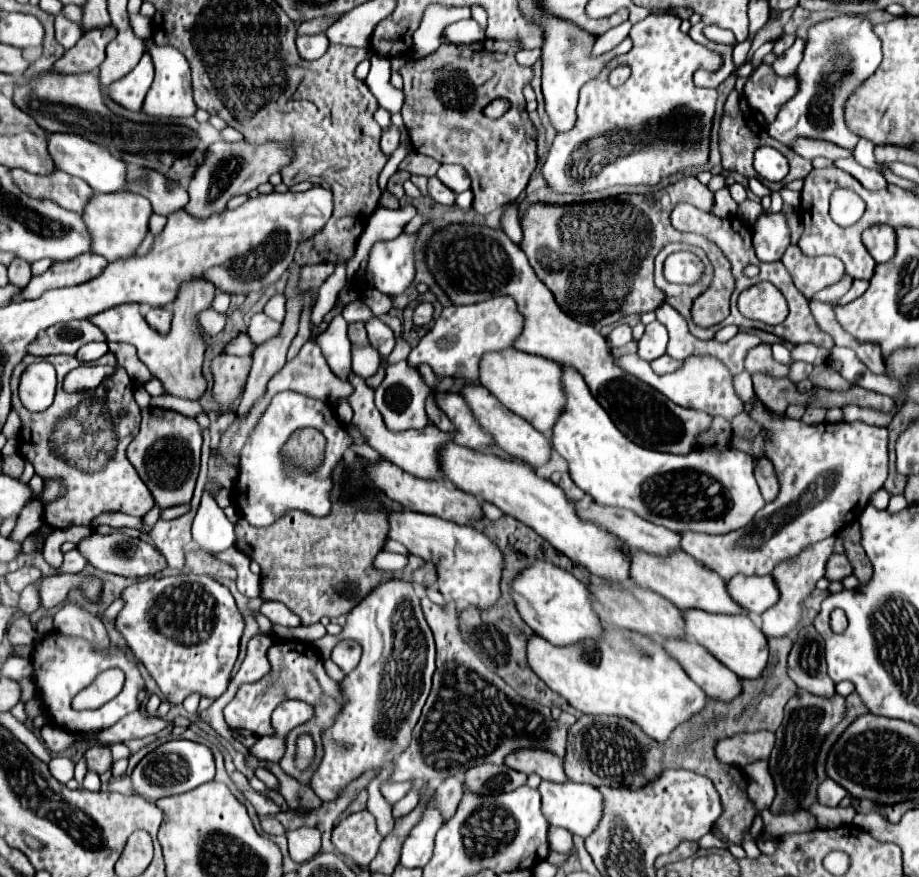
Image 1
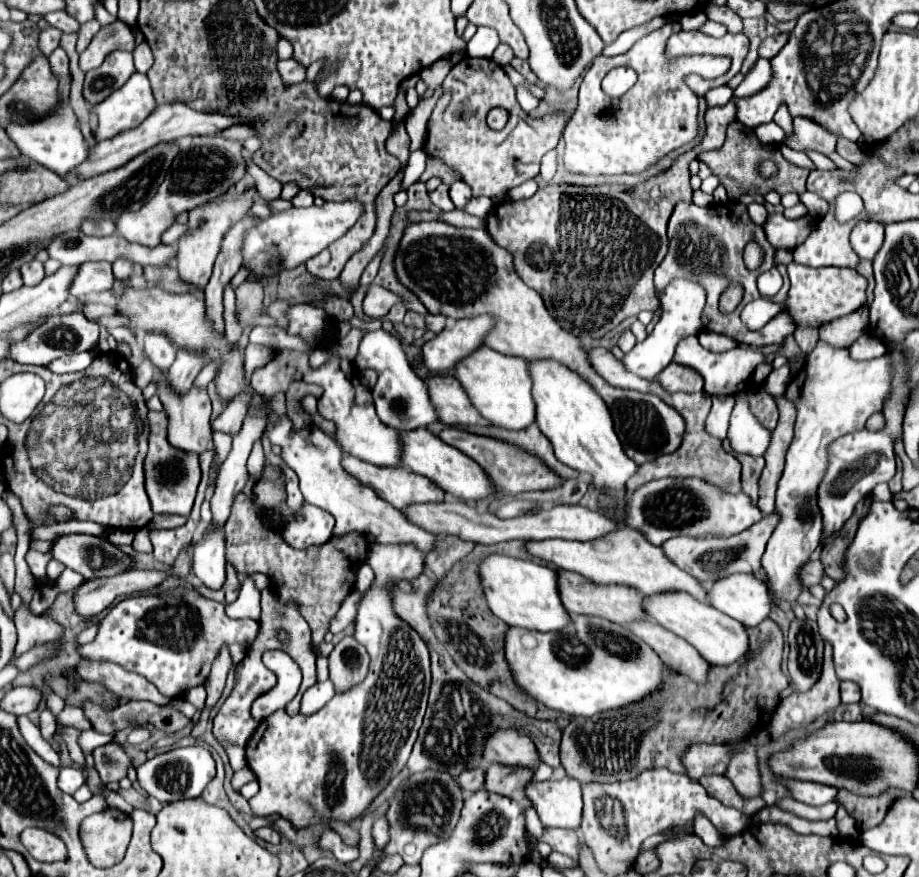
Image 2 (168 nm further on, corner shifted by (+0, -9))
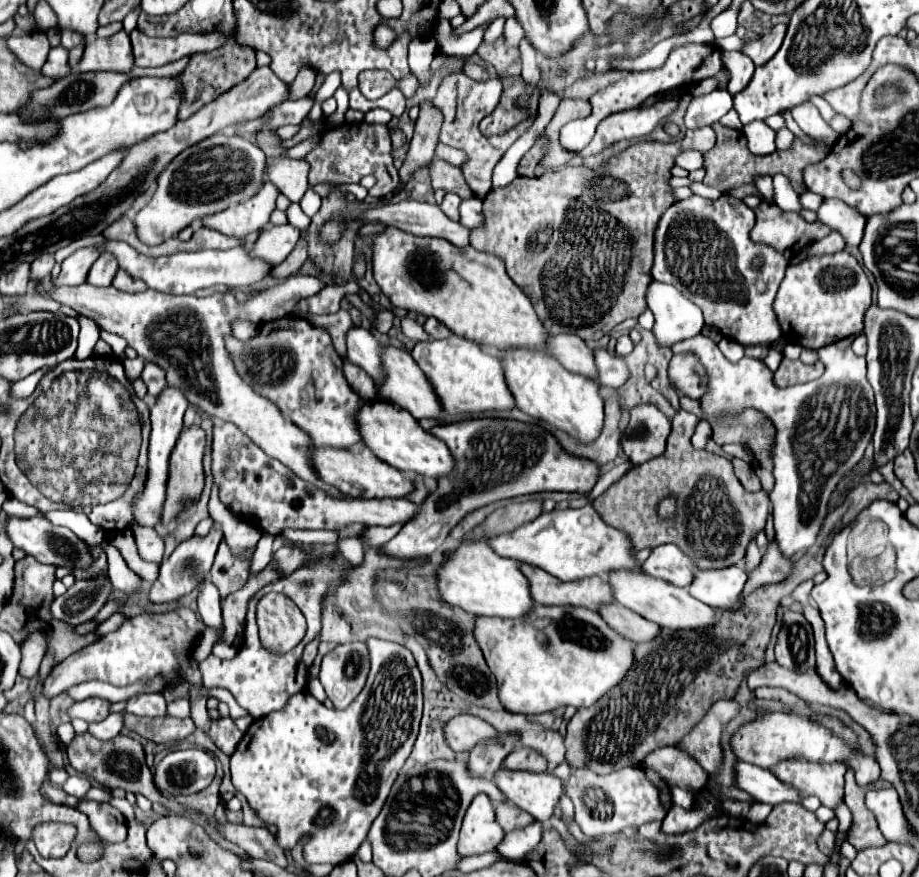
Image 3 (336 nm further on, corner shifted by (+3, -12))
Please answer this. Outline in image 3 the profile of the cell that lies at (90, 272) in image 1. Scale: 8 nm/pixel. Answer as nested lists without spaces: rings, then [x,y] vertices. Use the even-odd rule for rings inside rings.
[[[101,255],[91,267],[87,275],[87,283],[95,287],[107,287],[111,285],[115,271],[117,271],[117,261],[113,259],[113,255]]]

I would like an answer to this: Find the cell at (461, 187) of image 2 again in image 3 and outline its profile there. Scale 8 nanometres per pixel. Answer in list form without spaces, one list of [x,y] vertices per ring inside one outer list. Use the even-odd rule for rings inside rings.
[[[471,197],[471,199],[463,199],[459,205],[459,223],[473,229],[477,225],[481,225],[483,217],[481,217],[481,199]]]

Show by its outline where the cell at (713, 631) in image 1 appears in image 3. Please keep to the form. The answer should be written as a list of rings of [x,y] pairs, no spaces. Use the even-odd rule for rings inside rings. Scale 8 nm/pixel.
[[[617,571],[617,575],[609,575],[609,583],[613,583],[613,595],[617,603],[625,605],[627,609],[639,613],[641,617],[661,627],[667,627],[673,631],[697,631],[697,629],[711,629],[717,625],[717,613],[709,605],[693,599],[689,591],[683,587],[665,583],[661,579],[653,579],[647,573],[629,575],[629,571],[627,573]]]

